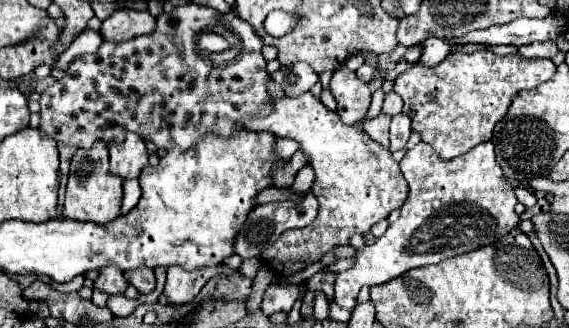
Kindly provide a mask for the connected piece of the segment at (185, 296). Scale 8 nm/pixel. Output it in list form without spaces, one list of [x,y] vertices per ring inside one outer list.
[[[224,265],[200,268],[196,272],[186,272],[180,266],[172,266],[172,268],[168,268],[168,280],[166,280],[166,286],[164,286],[164,296],[168,298],[168,304],[172,304],[172,306],[188,304],[198,296],[202,286],[214,274],[228,275],[235,271],[224,267]]]

